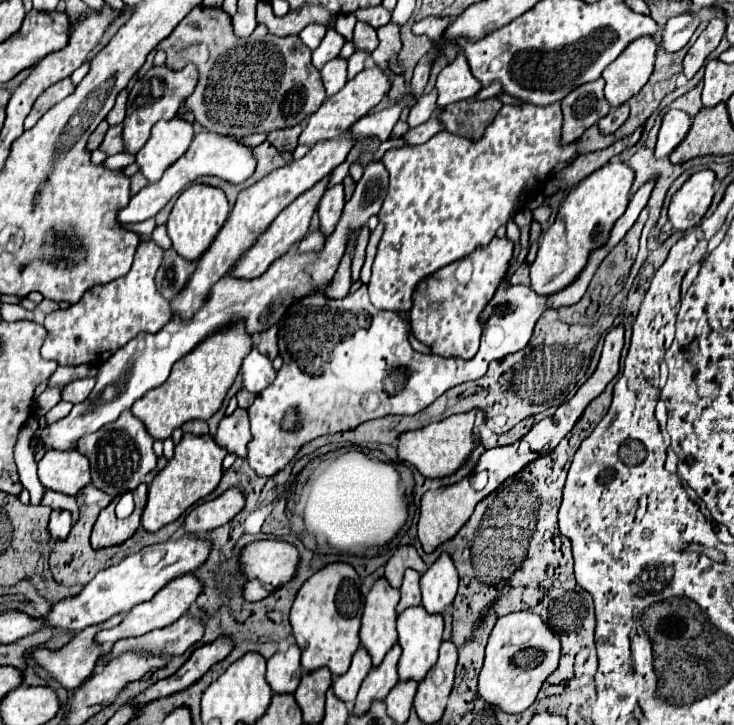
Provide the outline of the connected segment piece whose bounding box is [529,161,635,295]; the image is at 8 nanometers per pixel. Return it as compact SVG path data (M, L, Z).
M609 163L589 177L585 177L561 203L555 223L543 233L539 251L531 263L531 289L539 295L553 295L569 287L585 269L593 249L607 243L611 227L625 213L629 203L629 191L633 185L633 169L623 163Z

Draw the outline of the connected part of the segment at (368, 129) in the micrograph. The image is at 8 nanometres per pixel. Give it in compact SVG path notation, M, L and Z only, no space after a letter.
M399 103L389 105L379 113L369 113L361 117L349 133L361 133L363 137L377 137L381 141L387 141L393 125L399 121L399 115L401 115L401 105Z

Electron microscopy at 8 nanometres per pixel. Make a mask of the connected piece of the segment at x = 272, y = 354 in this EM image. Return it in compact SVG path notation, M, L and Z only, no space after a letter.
M273 325L273 327L267 329L265 333L261 333L261 337L259 337L259 345L257 345L259 353L267 355L271 361L279 355L279 349L277 349L277 333L279 333L279 327Z

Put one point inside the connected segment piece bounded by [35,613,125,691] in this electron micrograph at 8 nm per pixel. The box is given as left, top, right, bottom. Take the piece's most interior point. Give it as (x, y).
(74, 664)

